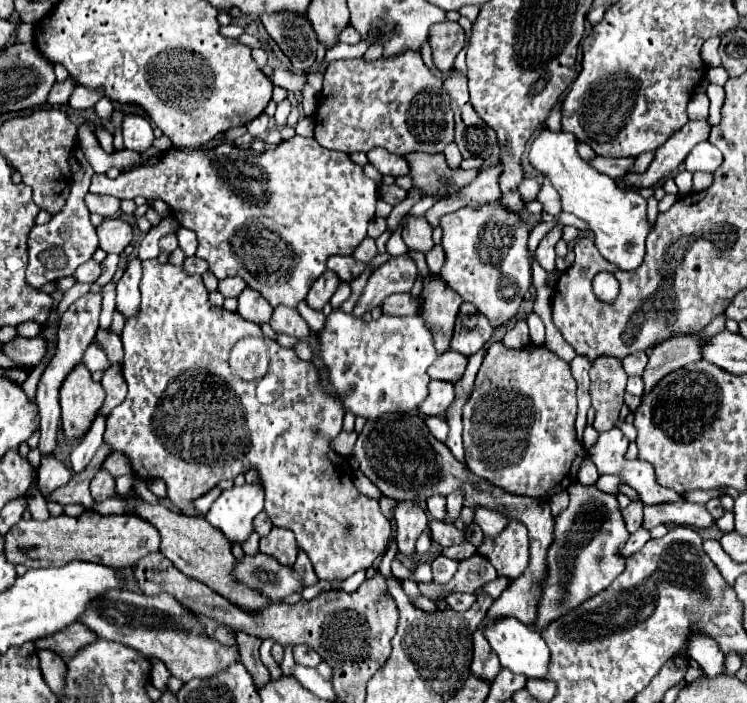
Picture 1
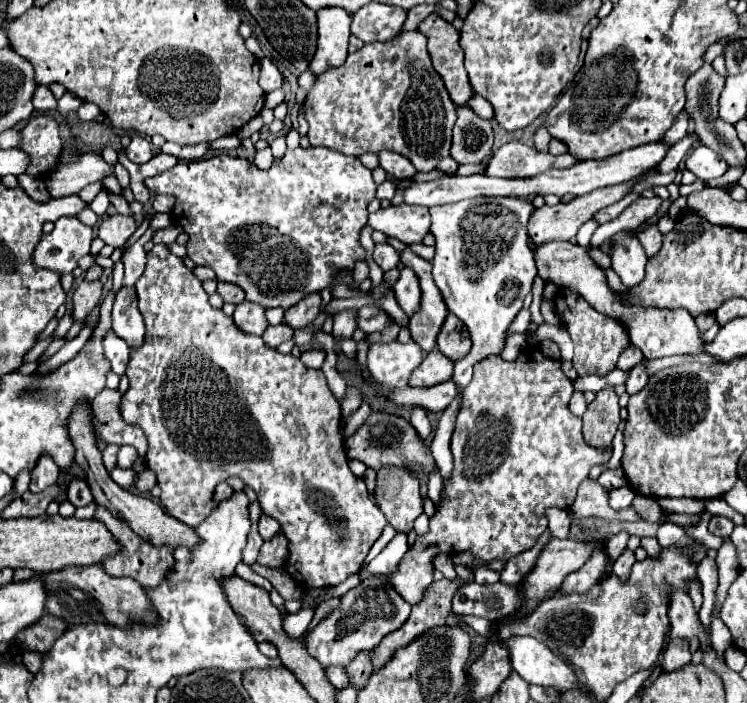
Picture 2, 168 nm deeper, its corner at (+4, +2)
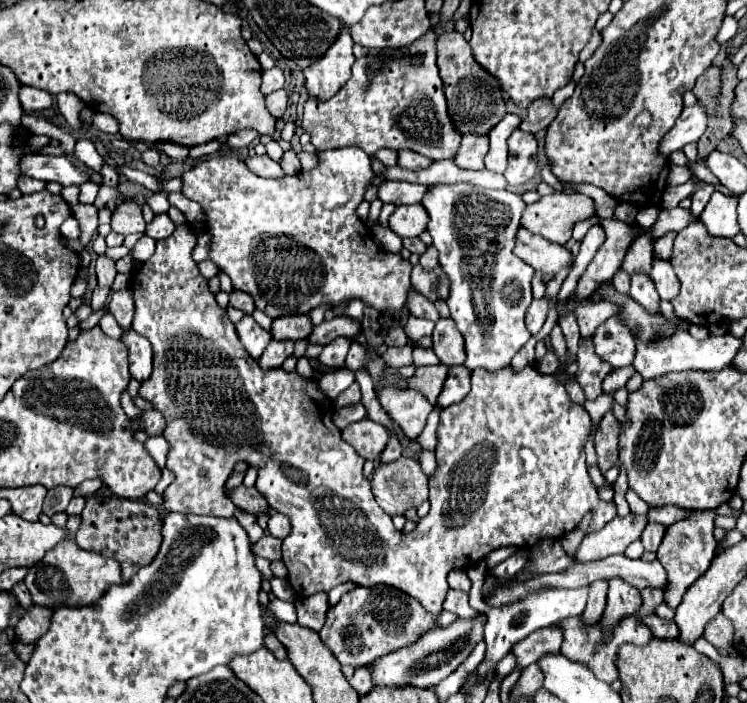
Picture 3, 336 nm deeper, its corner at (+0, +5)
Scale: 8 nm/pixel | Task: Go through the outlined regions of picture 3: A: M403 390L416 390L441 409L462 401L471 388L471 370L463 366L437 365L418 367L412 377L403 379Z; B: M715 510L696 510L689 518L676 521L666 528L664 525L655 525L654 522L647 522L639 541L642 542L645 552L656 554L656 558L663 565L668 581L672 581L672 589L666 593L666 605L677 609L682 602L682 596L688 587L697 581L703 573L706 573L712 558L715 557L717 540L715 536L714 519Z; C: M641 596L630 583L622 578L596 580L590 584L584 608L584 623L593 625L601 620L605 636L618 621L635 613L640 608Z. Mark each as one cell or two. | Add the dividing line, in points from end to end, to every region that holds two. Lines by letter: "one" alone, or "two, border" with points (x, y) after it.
A: two, border (450, 366), (441, 386), (434, 405)
B: two, border (666, 528), (661, 541), (655, 553)
C: two, border (609, 580), (606, 602), (603, 613), (600, 616), (601, 619)

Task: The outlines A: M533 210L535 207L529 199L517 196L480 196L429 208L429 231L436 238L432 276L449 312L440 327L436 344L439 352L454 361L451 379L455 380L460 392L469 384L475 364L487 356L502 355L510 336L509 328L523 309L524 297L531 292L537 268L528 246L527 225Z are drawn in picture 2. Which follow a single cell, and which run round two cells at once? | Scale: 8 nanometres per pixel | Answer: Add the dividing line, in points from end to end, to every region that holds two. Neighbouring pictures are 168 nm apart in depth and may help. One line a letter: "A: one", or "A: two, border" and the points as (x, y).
A: two, border (449, 313), (451, 312), (463, 324), (471, 341), (470, 349), (455, 363)

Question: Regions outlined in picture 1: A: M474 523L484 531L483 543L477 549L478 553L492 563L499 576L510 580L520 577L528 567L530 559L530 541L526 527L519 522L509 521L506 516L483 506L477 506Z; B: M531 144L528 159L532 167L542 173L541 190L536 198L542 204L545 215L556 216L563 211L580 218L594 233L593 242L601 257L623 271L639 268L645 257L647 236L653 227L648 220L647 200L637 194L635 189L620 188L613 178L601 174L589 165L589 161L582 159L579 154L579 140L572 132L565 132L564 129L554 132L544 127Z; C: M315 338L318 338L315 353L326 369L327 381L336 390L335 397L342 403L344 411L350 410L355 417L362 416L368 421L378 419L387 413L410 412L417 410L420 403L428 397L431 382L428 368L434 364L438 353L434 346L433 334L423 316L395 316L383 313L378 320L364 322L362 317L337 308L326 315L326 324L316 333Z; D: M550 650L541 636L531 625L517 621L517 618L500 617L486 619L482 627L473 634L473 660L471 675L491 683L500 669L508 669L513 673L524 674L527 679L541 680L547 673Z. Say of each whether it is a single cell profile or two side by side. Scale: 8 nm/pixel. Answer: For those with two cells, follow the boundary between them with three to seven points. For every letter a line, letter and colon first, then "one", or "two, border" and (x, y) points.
A: two, border (509, 521), (498, 535), (494, 537), (484, 535)
B: two, border (542, 176), (556, 190), (561, 202), (560, 207), (563, 210)
C: one
D: two, border (482, 627), (483, 636), (503, 668)

